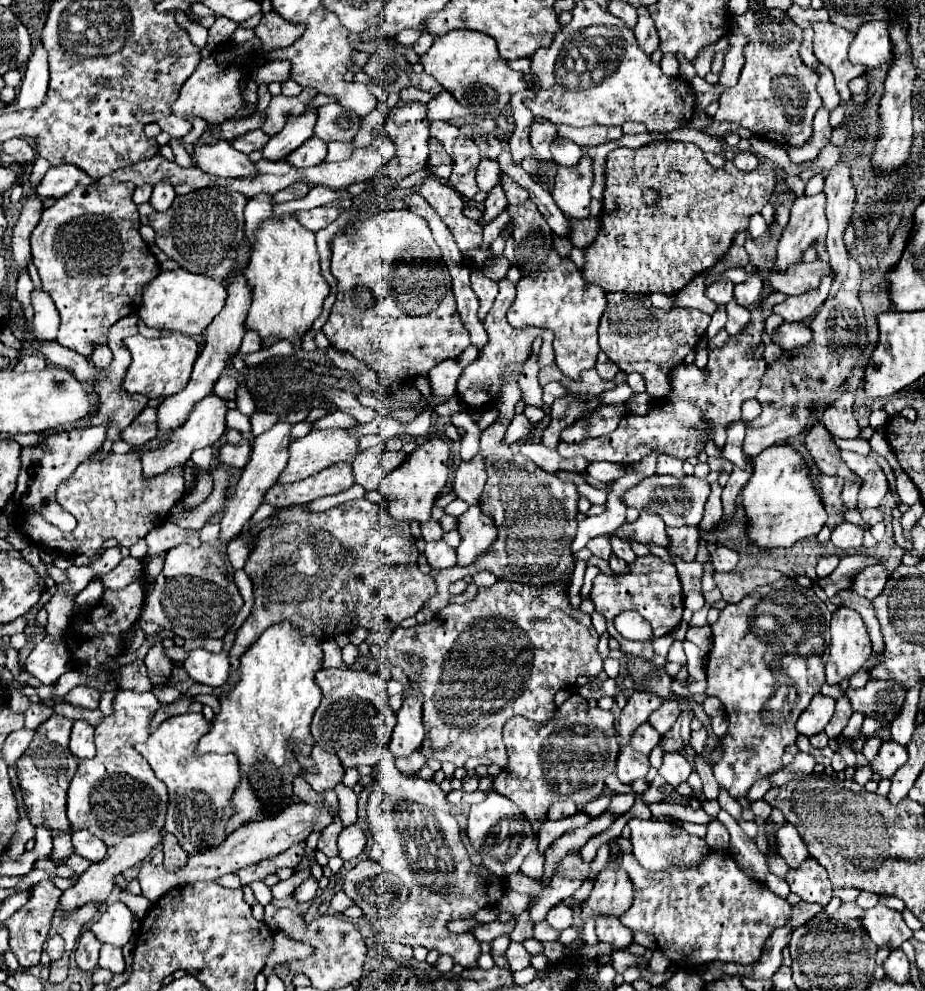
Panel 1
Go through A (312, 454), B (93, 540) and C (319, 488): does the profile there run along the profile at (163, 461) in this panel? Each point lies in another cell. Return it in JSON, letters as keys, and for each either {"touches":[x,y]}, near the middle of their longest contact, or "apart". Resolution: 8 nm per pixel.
{"A":"apart","B":{"touches":[155,475]},"C":"apart"}

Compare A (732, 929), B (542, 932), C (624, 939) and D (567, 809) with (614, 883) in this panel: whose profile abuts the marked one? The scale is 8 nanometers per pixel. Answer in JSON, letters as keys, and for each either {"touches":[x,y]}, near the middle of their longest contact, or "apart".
{"A":{"touches":[631,884]},"B":"apart","C":{"touches":[607,916]},"D":"apart"}

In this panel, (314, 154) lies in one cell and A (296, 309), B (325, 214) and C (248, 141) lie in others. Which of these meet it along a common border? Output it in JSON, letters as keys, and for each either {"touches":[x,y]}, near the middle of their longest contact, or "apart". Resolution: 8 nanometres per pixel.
{"A":"apart","B":"apart","C":"apart"}

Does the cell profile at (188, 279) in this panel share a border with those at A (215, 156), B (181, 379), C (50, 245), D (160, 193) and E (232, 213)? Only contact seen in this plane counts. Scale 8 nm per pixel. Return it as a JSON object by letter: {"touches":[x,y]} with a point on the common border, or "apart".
{"A":"apart","B":{"touches":[182,333]},"C":{"touches":[144,289]},"D":"apart","E":{"touches":[199,273]}}

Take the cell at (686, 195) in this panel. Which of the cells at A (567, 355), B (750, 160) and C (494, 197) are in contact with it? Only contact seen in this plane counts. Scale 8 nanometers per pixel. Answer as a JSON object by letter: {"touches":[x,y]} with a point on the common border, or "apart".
{"A":{"touches":[594,284]},"B":{"touches":[743,171]},"C":"apart"}

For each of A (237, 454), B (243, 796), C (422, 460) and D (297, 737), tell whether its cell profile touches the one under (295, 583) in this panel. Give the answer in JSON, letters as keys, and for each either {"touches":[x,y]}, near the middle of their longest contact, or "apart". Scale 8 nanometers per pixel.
{"A":"apart","B":"apart","C":{"touches":[394,519]},"D":{"touches":[258,638]}}

